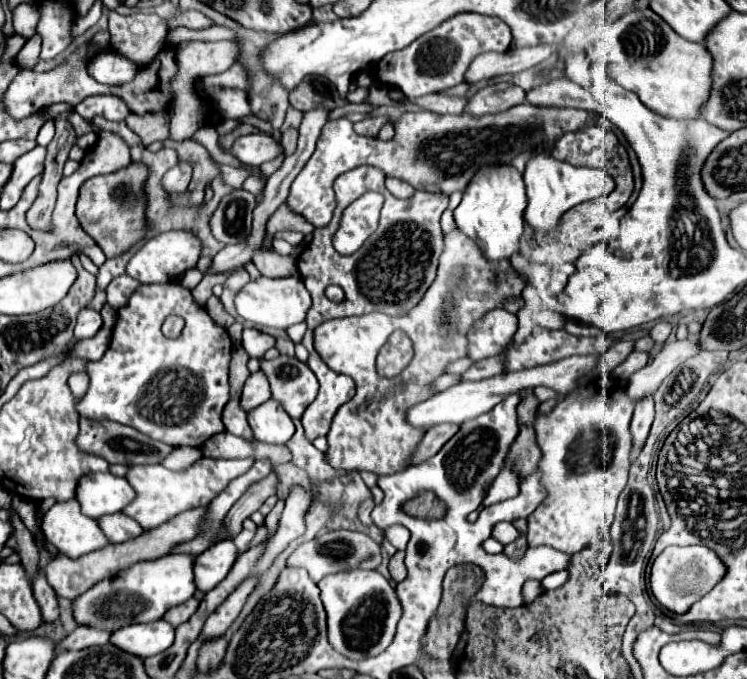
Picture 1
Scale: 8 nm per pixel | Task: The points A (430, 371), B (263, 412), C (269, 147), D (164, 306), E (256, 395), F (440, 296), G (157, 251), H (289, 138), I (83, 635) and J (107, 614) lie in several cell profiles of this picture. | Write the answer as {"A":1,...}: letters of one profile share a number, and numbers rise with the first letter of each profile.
{"A":1,"B":2,"C":3,"D":4,"E":5,"F":1,"G":6,"H":7,"I":8,"J":9}

